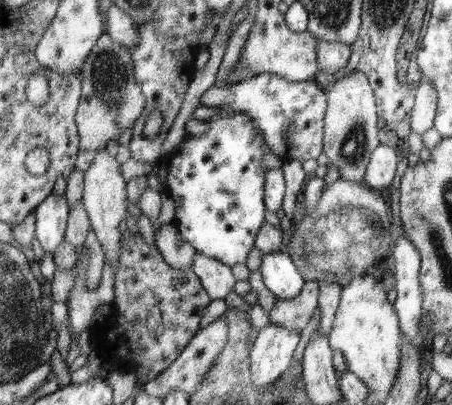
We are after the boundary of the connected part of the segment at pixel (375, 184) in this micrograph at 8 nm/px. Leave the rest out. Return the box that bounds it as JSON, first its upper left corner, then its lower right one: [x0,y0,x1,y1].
[364,142,397,191]

